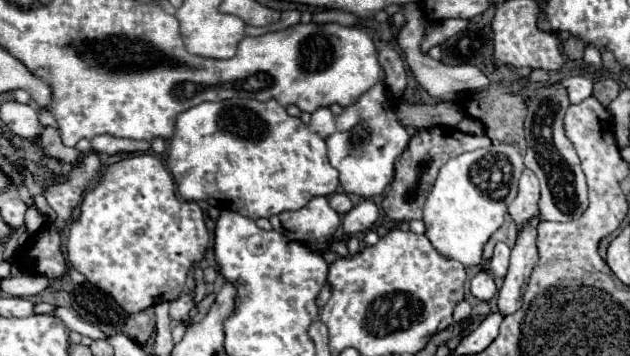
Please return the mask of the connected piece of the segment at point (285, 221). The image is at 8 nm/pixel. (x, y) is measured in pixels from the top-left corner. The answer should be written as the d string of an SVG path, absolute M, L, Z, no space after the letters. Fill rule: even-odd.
M315 197L301 211L279 213L273 215L269 221L277 231L281 225L289 233L299 233L301 241L317 251L329 245L337 227L341 225L339 215L329 207L325 197Z

